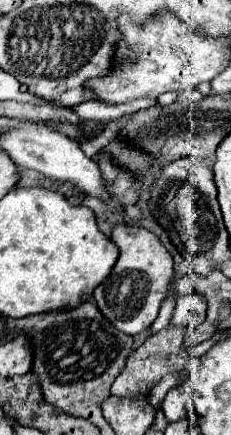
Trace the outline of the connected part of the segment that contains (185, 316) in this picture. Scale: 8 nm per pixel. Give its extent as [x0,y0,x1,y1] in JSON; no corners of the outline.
[172,292,206,326]

